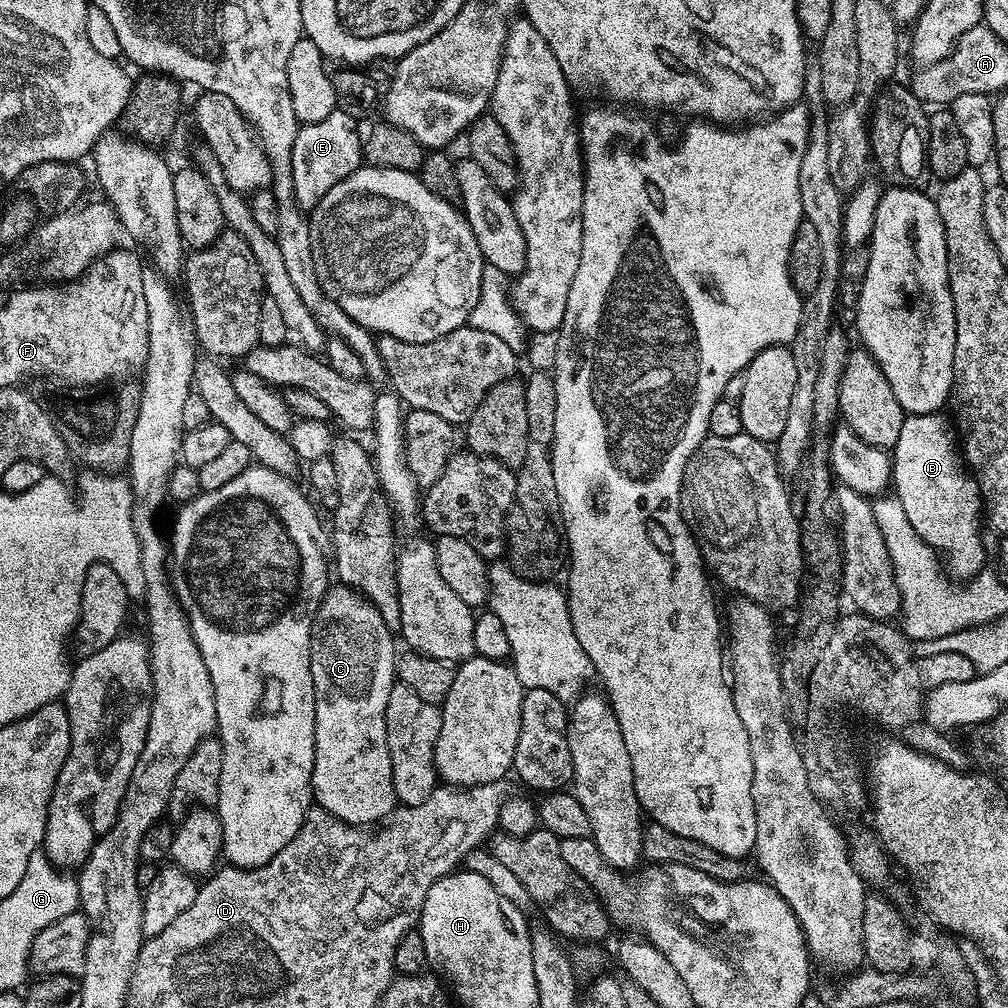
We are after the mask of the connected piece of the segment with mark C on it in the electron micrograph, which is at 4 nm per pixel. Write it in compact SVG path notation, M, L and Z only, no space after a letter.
M347 586L329 587L312 620L310 670L316 695L312 795L319 807L347 824L376 826L387 821L398 807L392 781L390 746L386 738L386 702L390 702L390 690L398 683L398 647L392 641L392 636L393 629L388 627L374 605Z

